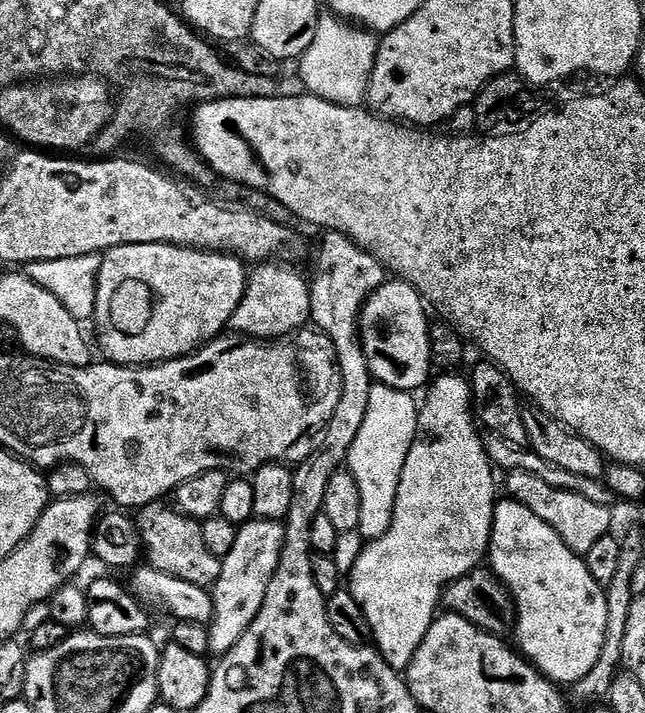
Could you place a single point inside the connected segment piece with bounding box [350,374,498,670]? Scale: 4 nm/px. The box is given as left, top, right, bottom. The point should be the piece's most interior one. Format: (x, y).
(442, 523)

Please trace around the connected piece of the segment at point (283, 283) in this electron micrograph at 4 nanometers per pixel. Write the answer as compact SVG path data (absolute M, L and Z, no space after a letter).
M260 262L251 269L244 297L234 310L231 327L245 338L263 338L271 342L281 336L291 336L293 332L309 323L312 307L309 281L296 268L284 262Z

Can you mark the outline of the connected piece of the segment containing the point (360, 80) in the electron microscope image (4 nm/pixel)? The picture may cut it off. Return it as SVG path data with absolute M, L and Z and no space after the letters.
M335 14L321 15L314 42L310 42L303 56L299 57L298 75L311 95L331 104L355 108L363 105L368 95L368 83L376 65L377 47L377 37L371 31L353 26Z

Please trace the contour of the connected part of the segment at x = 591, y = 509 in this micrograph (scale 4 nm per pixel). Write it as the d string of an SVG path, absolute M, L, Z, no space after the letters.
M509 472L507 495L516 500L522 506L534 510L542 522L546 522L570 546L570 550L578 553L589 552L596 543L598 538L609 535L612 528L612 508L607 504L590 502L590 498L582 498L582 494L570 494L566 490L558 490L554 486L546 486L542 478L531 476L525 472Z

